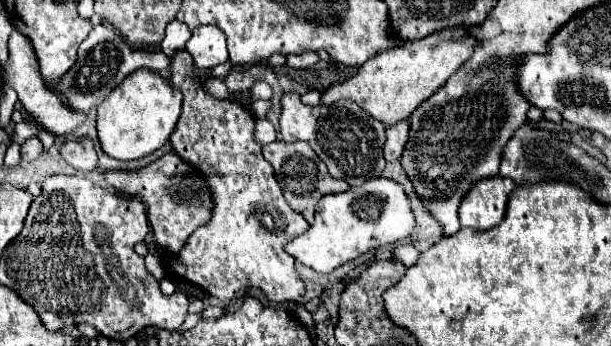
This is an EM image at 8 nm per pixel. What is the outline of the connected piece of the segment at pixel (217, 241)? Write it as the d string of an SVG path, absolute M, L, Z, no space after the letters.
M179 50L171 60L171 86L179 88L185 96L183 100L183 112L177 122L177 128L171 134L171 144L177 154L181 154L187 162L191 162L199 172L203 172L209 180L209 188L215 196L215 212L209 224L201 226L187 242L187 248L173 256L169 260L169 270L185 280L191 280L205 288L211 296L219 298L223 304L229 304L237 292L243 288L259 288L267 300L271 302L301 302L305 294L305 282L295 270L295 258L285 252L287 240L293 240L295 236L309 230L309 222L293 210L275 180L273 168L261 154L261 146L253 140L253 128L255 120L251 118L249 110L237 102L229 100L217 100L209 96L201 84L197 82L197 76L193 74L193 60L185 50Z

